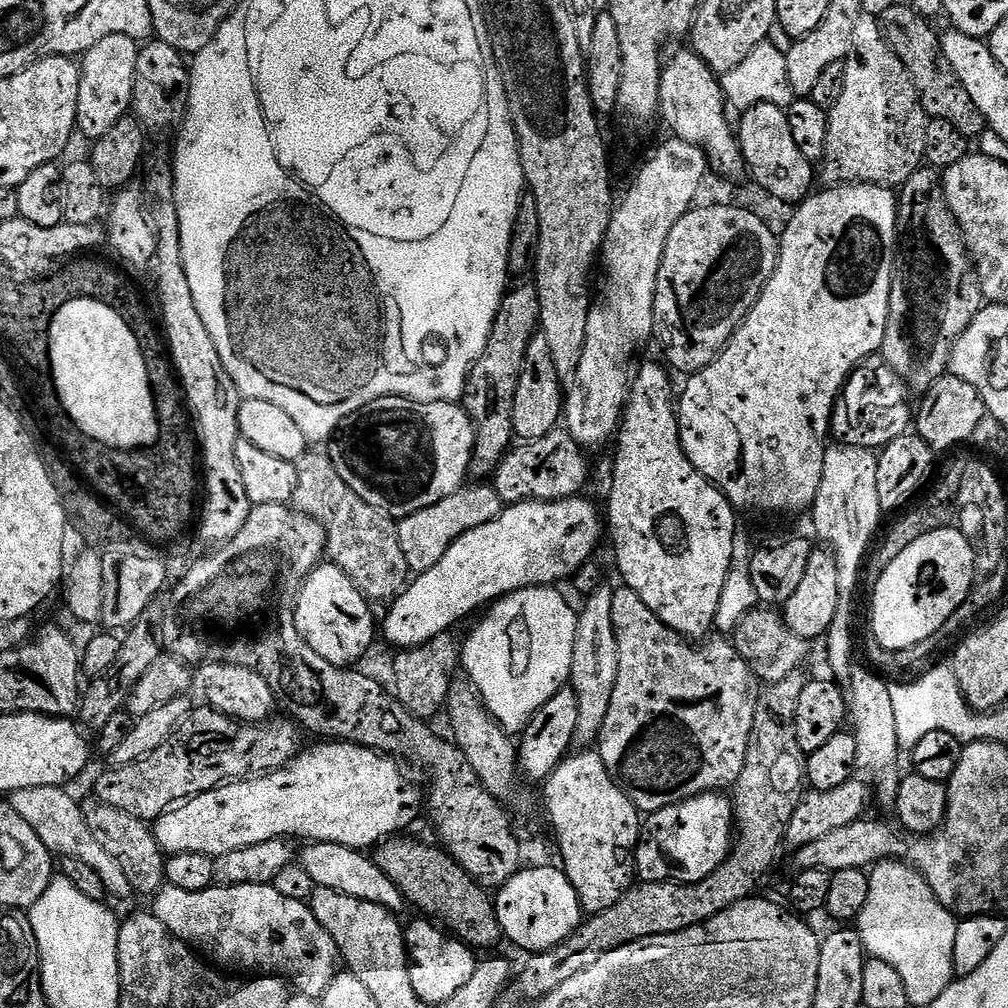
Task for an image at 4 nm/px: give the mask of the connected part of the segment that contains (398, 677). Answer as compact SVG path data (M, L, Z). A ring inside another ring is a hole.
M449 630L430 638L416 648L397 651L392 664L392 680L396 683L394 695L400 704L417 718L429 718L443 709L448 702L448 694L454 687L452 675L458 672L462 660L462 644L456 641L455 631Z

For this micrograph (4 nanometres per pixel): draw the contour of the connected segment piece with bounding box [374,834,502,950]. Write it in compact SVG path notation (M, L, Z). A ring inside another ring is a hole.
M397 834L375 845L374 859L378 870L398 886L405 901L420 911L417 913L439 922L453 937L463 940L473 949L494 947L502 940L502 933L493 897L487 896L484 893L487 891L460 869L443 847L435 847L411 840L408 834Z

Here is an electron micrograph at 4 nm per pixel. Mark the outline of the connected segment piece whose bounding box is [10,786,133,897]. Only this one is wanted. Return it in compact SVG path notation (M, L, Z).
M38 786L30 790L18 790L11 793L10 803L15 812L20 814L26 820L30 830L42 838L42 842L48 847L49 852L57 857L65 856L66 858L78 858L78 862L86 862L90 870L102 878L105 889L116 896L133 895L130 882L126 874L122 874L122 866L106 854L105 848L96 841L94 834L90 834L90 826L86 826L84 809L74 797L63 787L51 788L50 786Z

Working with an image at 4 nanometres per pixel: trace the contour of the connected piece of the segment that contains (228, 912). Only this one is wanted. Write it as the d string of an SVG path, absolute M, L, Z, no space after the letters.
M243 884L242 886L230 886L229 888L221 888L213 886L202 890L201 892L191 892L190 890L178 890L171 886L161 887L160 891L155 893L153 902L150 905L151 911L166 926L166 930L170 930L174 936L177 936L183 944L187 944L189 948L195 950L205 961L211 962L217 969L232 970L228 968L237 968L240 974L271 974L279 976L281 980L287 982L299 995L315 996L317 998L324 995L324 992L330 986L330 982L338 975L338 953L334 942L330 938L330 934L326 934L326 930L322 930L322 926L318 922L318 918L314 918L311 907L303 900L291 900L290 898L282 898L282 894L278 894L278 890L271 884Z

